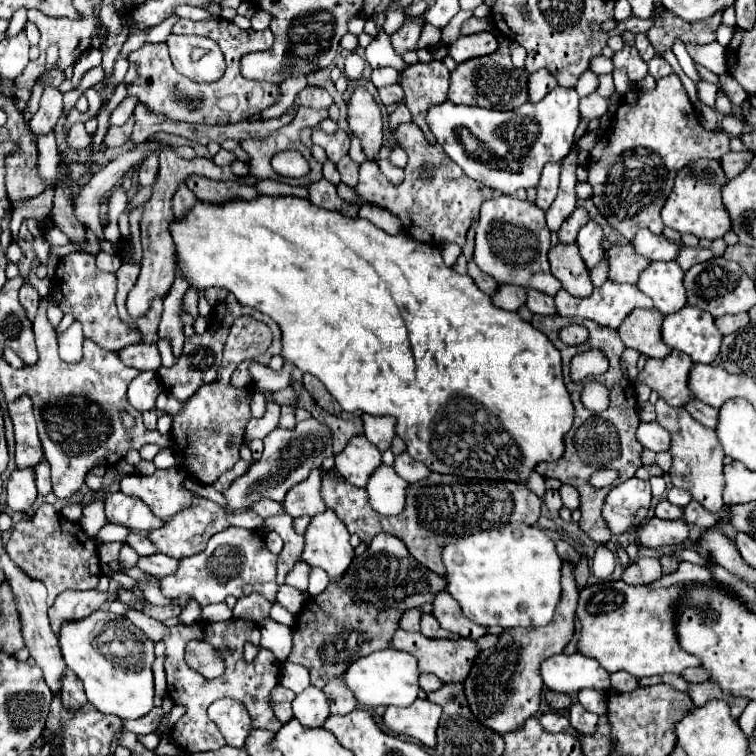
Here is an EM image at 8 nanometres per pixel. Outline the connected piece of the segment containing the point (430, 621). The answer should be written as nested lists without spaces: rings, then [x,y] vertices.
[[[423,613],[421,615],[421,633],[423,635],[427,635],[427,637],[449,637],[449,639],[455,639],[457,635],[455,633],[449,633],[449,631],[445,631],[445,629],[437,629],[439,627],[439,623],[437,623],[437,619],[433,619],[433,615],[429,615],[429,613]]]

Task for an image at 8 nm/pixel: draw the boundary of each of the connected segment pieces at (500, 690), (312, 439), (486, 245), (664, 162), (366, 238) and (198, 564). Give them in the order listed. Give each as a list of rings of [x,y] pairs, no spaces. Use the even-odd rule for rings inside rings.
[[[563,561],[561,567],[561,599],[557,603],[553,619],[543,627],[527,627],[527,629],[507,629],[499,635],[495,647],[481,649],[475,657],[475,663],[463,681],[465,695],[469,701],[471,711],[477,715],[477,719],[505,735],[507,731],[517,729],[525,723],[533,713],[539,711],[541,705],[541,693],[543,683],[539,675],[539,663],[541,659],[547,659],[551,655],[557,655],[563,651],[563,647],[573,639],[575,635],[575,605],[579,599],[579,587],[573,577],[573,563]]]
[[[307,419],[297,423],[297,427],[293,429],[273,429],[265,439],[265,449],[259,461],[255,461],[247,473],[243,473],[241,477],[237,477],[229,489],[223,493],[227,499],[227,505],[223,507],[225,513],[233,515],[241,509],[249,509],[253,507],[255,501],[259,499],[273,499],[273,501],[281,501],[285,497],[285,493],[295,487],[297,483],[301,483],[303,479],[309,477],[309,473],[313,469],[321,469],[323,459],[333,457],[331,451],[331,435],[327,437],[327,427],[323,423],[319,423],[317,419]]]
[[[499,195],[481,205],[481,215],[475,229],[473,261],[497,283],[533,287],[553,297],[561,289],[561,283],[549,271],[549,237],[551,235],[545,223],[545,211],[541,207],[527,199]]]
[[[671,73],[657,79],[653,91],[631,91],[623,95],[607,137],[601,137],[591,149],[587,169],[587,181],[593,187],[591,199],[607,223],[627,241],[643,227],[657,235],[663,233],[665,225],[659,213],[679,169],[693,159],[719,159],[729,151],[729,135],[723,133],[721,139],[717,133],[703,129],[697,119],[699,113],[691,105],[685,87]]]
[[[259,195],[251,201],[231,199],[227,203],[205,203],[197,199],[181,219],[171,221],[169,233],[175,243],[175,265],[191,287],[197,291],[205,291],[209,287],[227,289],[241,305],[249,305],[261,313],[267,313],[281,327],[281,357],[287,363],[293,363],[303,373],[319,377],[345,411],[395,417],[397,435],[405,441],[409,455],[425,463],[431,471],[465,475],[469,479],[501,479],[523,483],[539,461],[553,461],[563,455],[563,435],[573,425],[573,403],[563,383],[559,351],[541,331],[531,327],[517,313],[495,307],[491,299],[473,283],[473,279],[469,279],[469,275],[459,275],[445,267],[439,247],[419,243],[407,233],[387,235],[367,219],[351,219],[337,211],[315,207],[309,199],[299,199],[293,195]]]
[[[227,527],[225,531],[215,533],[201,553],[181,559],[177,571],[161,579],[161,593],[169,599],[191,595],[201,605],[221,603],[227,595],[243,597],[259,593],[265,595],[267,601],[275,603],[275,595],[279,589],[275,581],[275,569],[277,569],[277,555],[267,549],[265,537],[259,535],[257,529]]]

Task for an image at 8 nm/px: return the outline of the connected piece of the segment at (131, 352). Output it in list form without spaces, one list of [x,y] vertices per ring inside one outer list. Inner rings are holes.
[[[135,343],[129,347],[123,347],[121,351],[117,351],[117,355],[121,357],[121,361],[127,367],[135,367],[139,371],[157,371],[157,367],[161,365],[161,357],[157,351],[157,345],[147,345],[147,343]]]

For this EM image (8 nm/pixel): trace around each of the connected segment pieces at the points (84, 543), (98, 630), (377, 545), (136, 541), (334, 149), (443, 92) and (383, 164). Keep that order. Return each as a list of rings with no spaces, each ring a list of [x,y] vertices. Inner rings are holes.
[[[43,503],[41,509],[35,511],[31,519],[23,519],[13,525],[13,533],[5,549],[7,549],[7,555],[13,559],[13,563],[21,567],[21,571],[45,583],[49,591],[49,599],[47,599],[49,605],[53,605],[55,597],[67,589],[85,591],[85,589],[97,587],[101,565],[99,565],[95,541],[81,529],[79,523],[67,521],[49,503]],[[67,531],[77,531],[77,533],[71,535]]]
[[[95,611],[79,621],[63,621],[59,631],[59,647],[67,667],[83,681],[89,703],[93,703],[101,713],[119,715],[121,719],[139,719],[153,709],[153,641],[145,639],[145,633],[135,627],[129,619],[117,617],[111,611]]]
[[[379,533],[339,579],[329,581],[321,595],[307,599],[291,633],[293,649],[287,661],[307,667],[311,685],[323,689],[331,679],[343,675],[353,659],[385,649],[393,631],[399,627],[397,619],[401,611],[431,603],[433,595],[443,589],[445,577],[421,567],[401,539]]]
[[[131,531],[127,535],[127,541],[125,541],[129,547],[133,547],[139,555],[151,555],[151,553],[157,553],[157,549],[149,543],[147,539],[147,533],[141,533],[141,531]]]
[[[321,129],[313,131],[313,143],[323,147],[327,151],[327,157],[331,161],[339,161],[349,151],[349,135],[343,129],[337,129],[335,133],[323,133]]]
[[[441,61],[415,63],[407,67],[401,87],[405,94],[405,105],[413,115],[413,123],[421,127],[429,145],[437,143],[425,123],[425,117],[429,105],[443,103],[447,99],[449,69]]]
[[[379,161],[377,163],[379,165],[379,169],[381,169],[381,173],[391,181],[391,183],[401,183],[403,181],[403,169],[399,169],[399,167],[395,167],[395,165],[391,165],[389,161]]]

